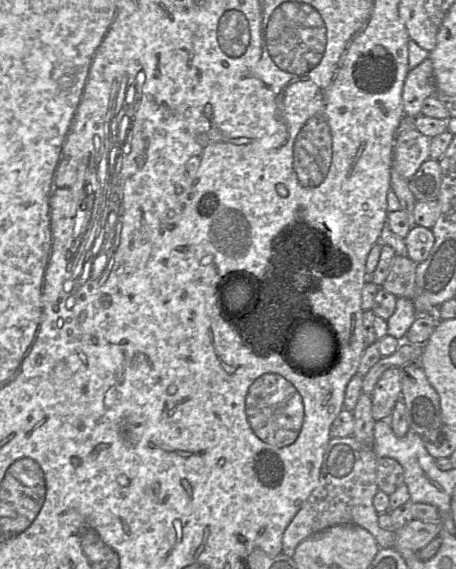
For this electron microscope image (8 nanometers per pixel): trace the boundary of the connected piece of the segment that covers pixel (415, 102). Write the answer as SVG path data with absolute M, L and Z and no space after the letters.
M428 57L409 70L402 89L402 101L406 116L415 118L421 114L424 100L436 93L433 64Z

